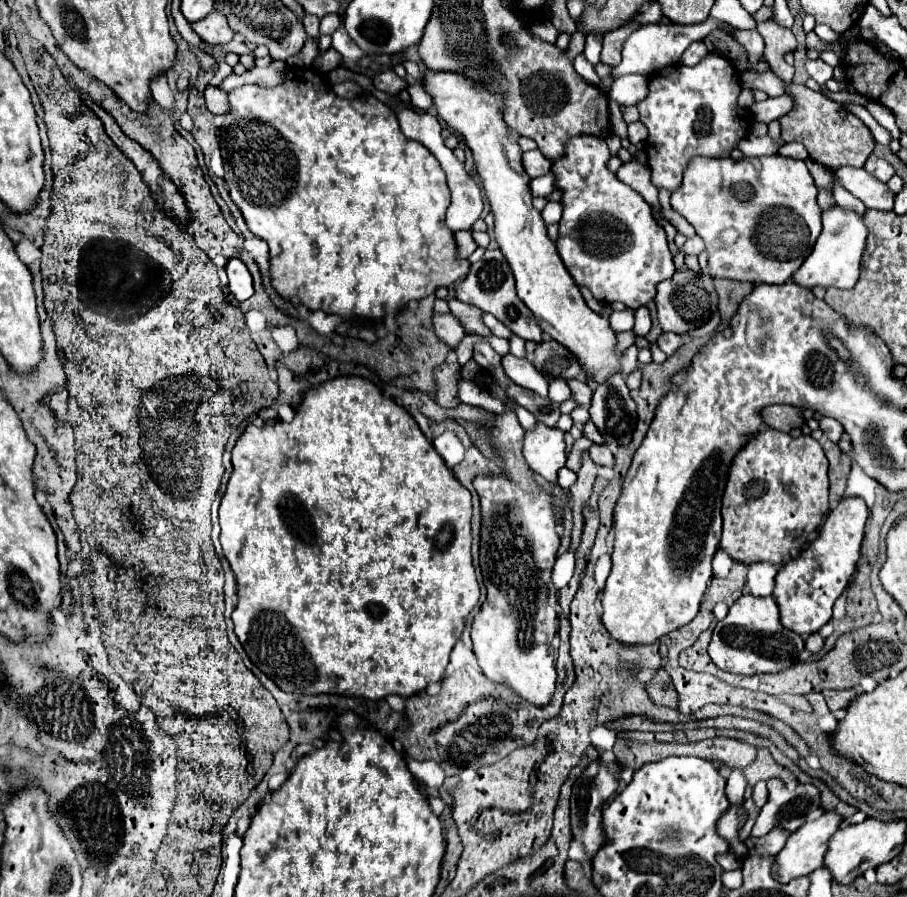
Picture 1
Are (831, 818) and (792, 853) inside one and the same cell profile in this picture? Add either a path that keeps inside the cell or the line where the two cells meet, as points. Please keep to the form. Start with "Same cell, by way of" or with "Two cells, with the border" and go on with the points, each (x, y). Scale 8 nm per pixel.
Same cell, by way of (813, 834)

